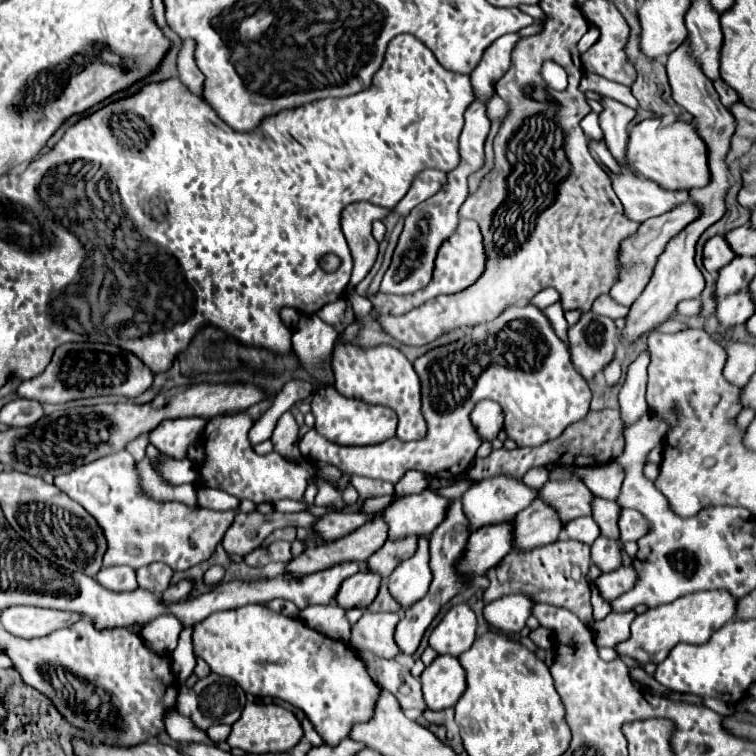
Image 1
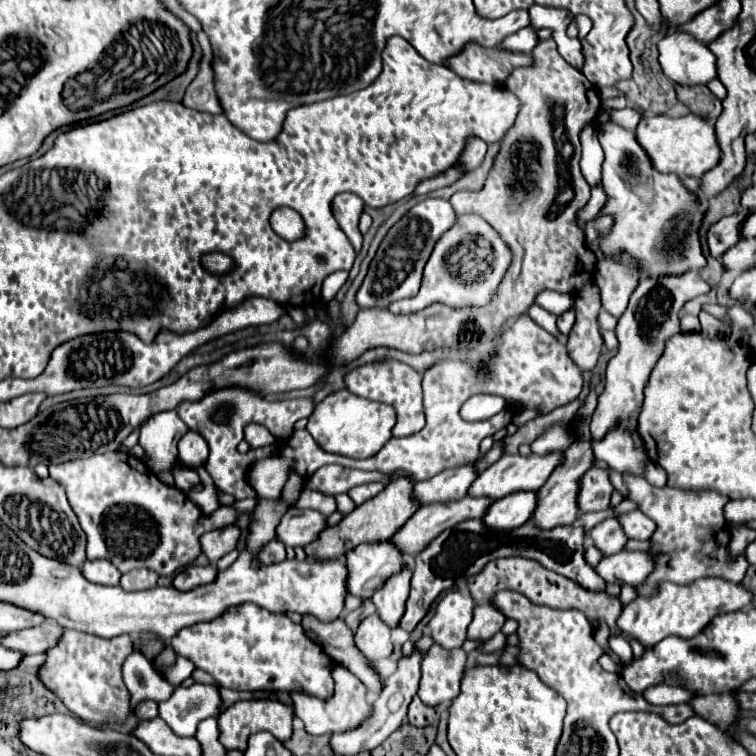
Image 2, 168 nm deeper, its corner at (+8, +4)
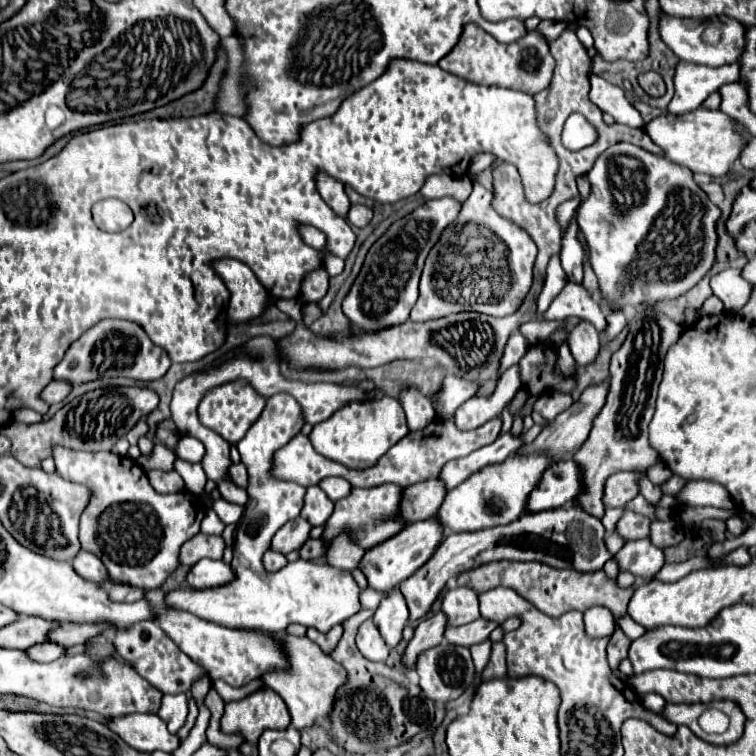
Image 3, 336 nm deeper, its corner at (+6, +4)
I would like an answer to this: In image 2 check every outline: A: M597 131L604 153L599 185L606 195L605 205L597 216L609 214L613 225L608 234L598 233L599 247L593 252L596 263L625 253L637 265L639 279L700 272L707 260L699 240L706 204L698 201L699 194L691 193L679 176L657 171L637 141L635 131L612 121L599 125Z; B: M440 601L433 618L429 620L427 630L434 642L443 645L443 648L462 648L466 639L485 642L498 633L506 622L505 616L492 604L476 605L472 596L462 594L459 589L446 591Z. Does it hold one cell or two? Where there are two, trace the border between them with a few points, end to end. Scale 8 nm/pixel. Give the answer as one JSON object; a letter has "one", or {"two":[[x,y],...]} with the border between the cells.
{"A":"one","B":{"two":[[476,605],[473,608],[471,620],[466,627],[466,638]]}}

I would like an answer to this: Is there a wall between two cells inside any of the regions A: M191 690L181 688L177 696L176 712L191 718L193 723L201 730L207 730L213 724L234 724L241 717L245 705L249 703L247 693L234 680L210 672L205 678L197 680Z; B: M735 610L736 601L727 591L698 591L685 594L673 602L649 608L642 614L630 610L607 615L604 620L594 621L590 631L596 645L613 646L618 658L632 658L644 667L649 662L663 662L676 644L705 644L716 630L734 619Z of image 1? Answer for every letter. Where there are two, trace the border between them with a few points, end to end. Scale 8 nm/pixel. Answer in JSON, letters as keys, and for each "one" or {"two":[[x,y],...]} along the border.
{"A":"one","B":{"two":[[638,614],[630,624],[629,635],[613,646]]}}

